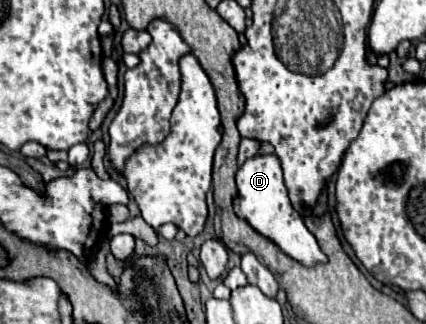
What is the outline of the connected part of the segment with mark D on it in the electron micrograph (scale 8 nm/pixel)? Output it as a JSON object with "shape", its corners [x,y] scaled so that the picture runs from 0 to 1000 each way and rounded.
{"shape":[[[601,475],[582,488],[554,531],[554,580],[559,599],[549,611],[549,654],[568,679],[577,679],[601,716],[638,741],[671,790],[695,809],[732,827],[742,815],[761,815],[770,796],[751,772],[737,722],[718,704],[709,667],[685,642],[676,611],[676,580],[662,549],[662,512],[653,481],[638,475]]]}

